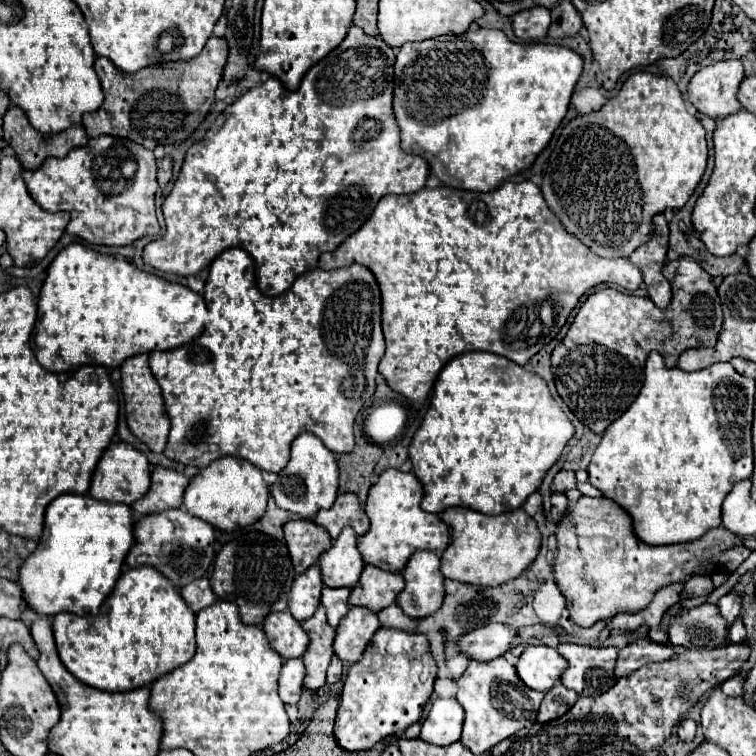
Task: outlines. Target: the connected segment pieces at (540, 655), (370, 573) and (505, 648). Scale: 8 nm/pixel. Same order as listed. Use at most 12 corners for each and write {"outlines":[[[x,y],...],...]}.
{"outlines":[[[530,645],[516,671],[536,691],[560,681],[568,663],[548,645]],[[366,565],[348,599],[380,611],[396,601],[404,577]],[[490,623],[460,639],[462,653],[490,661],[508,653],[518,631]]]}

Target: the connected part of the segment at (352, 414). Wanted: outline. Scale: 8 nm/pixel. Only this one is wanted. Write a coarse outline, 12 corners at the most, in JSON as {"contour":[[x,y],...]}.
{"contour":[[222,251],[200,337],[150,353],[198,469],[354,449],[384,355],[360,263],[278,297]]}

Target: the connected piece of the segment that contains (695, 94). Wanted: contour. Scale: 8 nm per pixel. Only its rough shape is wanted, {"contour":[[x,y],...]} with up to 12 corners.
{"contour":[[738,61],[702,67],[688,85],[690,103],[722,119],[742,109]]}

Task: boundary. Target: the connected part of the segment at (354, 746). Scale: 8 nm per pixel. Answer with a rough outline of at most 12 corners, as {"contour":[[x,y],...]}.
{"contour":[[380,627],[348,669],[334,737],[370,749],[420,719],[426,635]]}

